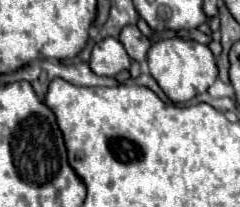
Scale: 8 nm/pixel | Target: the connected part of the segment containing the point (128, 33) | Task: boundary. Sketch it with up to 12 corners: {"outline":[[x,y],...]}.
{"outline":[[136,26],[122,28],[118,40],[128,56],[144,62],[152,42]]}

